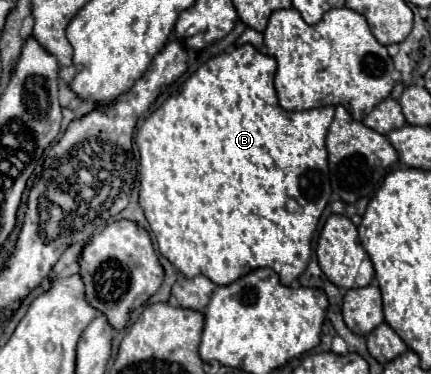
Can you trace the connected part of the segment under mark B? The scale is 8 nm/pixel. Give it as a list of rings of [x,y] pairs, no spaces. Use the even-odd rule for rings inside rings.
[[[250,43],[234,49],[232,53],[222,53],[212,59],[208,59],[196,73],[192,73],[180,87],[178,93],[172,93],[156,111],[150,113],[150,117],[144,119],[142,127],[136,133],[136,145],[140,149],[139,160],[139,204],[144,209],[144,215],[156,235],[160,253],[168,257],[168,261],[184,275],[184,277],[196,277],[196,275],[206,275],[212,279],[216,285],[230,285],[242,275],[250,273],[252,269],[258,267],[270,267],[274,269],[284,285],[290,285],[298,275],[304,273],[304,269],[310,263],[310,243],[312,235],[316,231],[318,219],[330,199],[330,179],[328,179],[328,153],[326,153],[326,133],[330,127],[330,121],[334,119],[332,105],[328,107],[318,107],[318,109],[308,109],[308,111],[286,111],[280,107],[276,89],[274,89],[274,73],[276,73],[276,61],[270,55],[260,53],[254,49]],[[296,199],[300,205],[300,211],[288,213],[286,211],[286,201]]]

